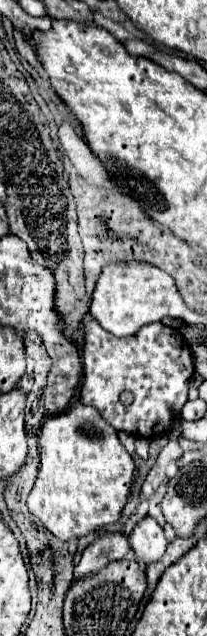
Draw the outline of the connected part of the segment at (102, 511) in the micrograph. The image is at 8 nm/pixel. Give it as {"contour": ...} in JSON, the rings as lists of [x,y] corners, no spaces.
{"contour":[[[76,402],[70,410],[57,416],[49,417],[38,434],[40,448],[40,468],[34,482],[34,488],[28,496],[30,512],[40,518],[40,522],[60,540],[80,538],[88,532],[96,532],[108,524],[116,524],[120,520],[120,512],[128,500],[134,462],[126,448],[120,444],[116,430],[98,416],[94,408],[88,408]]]}

